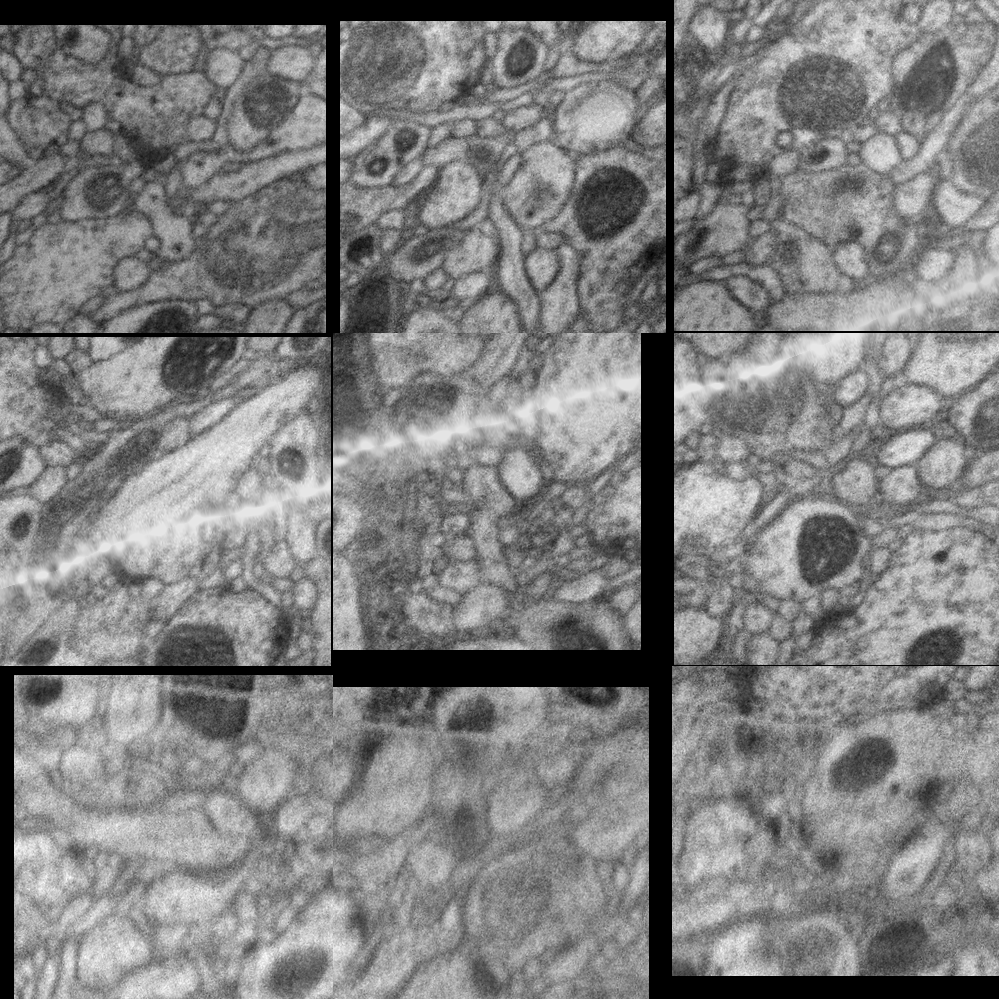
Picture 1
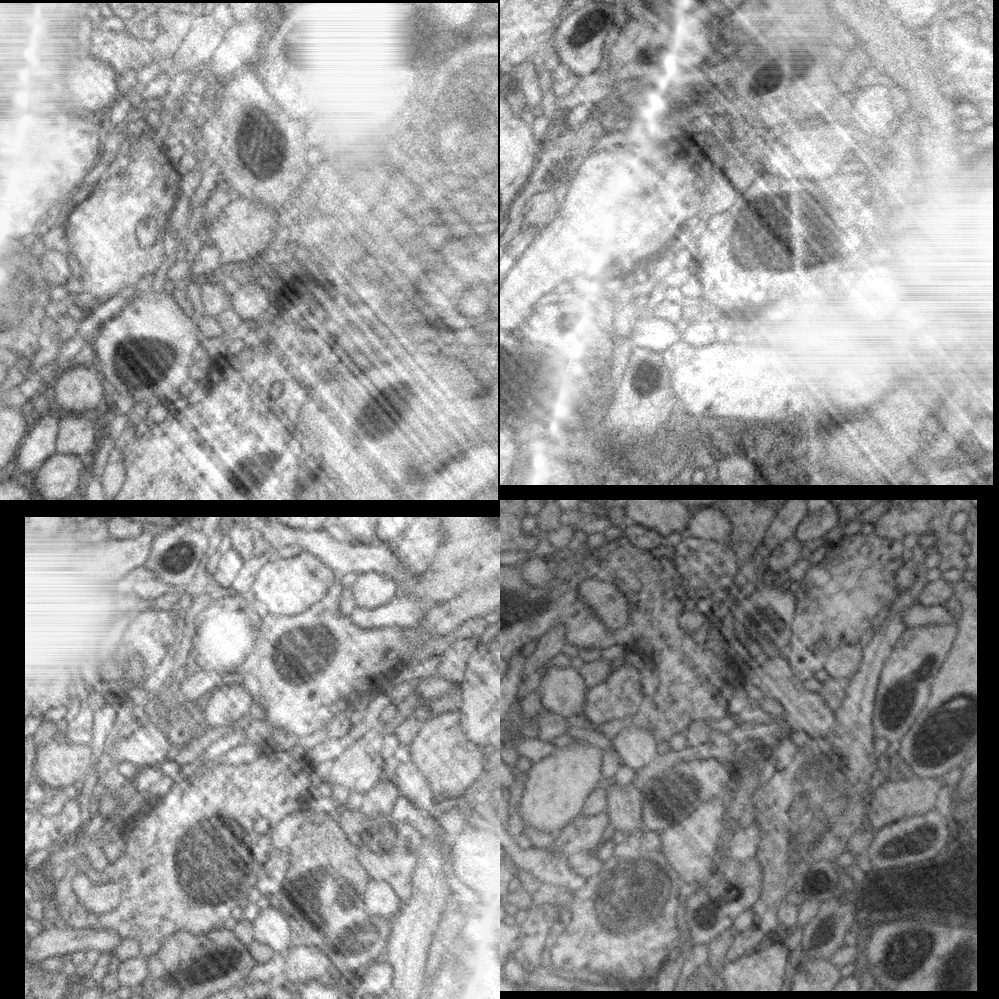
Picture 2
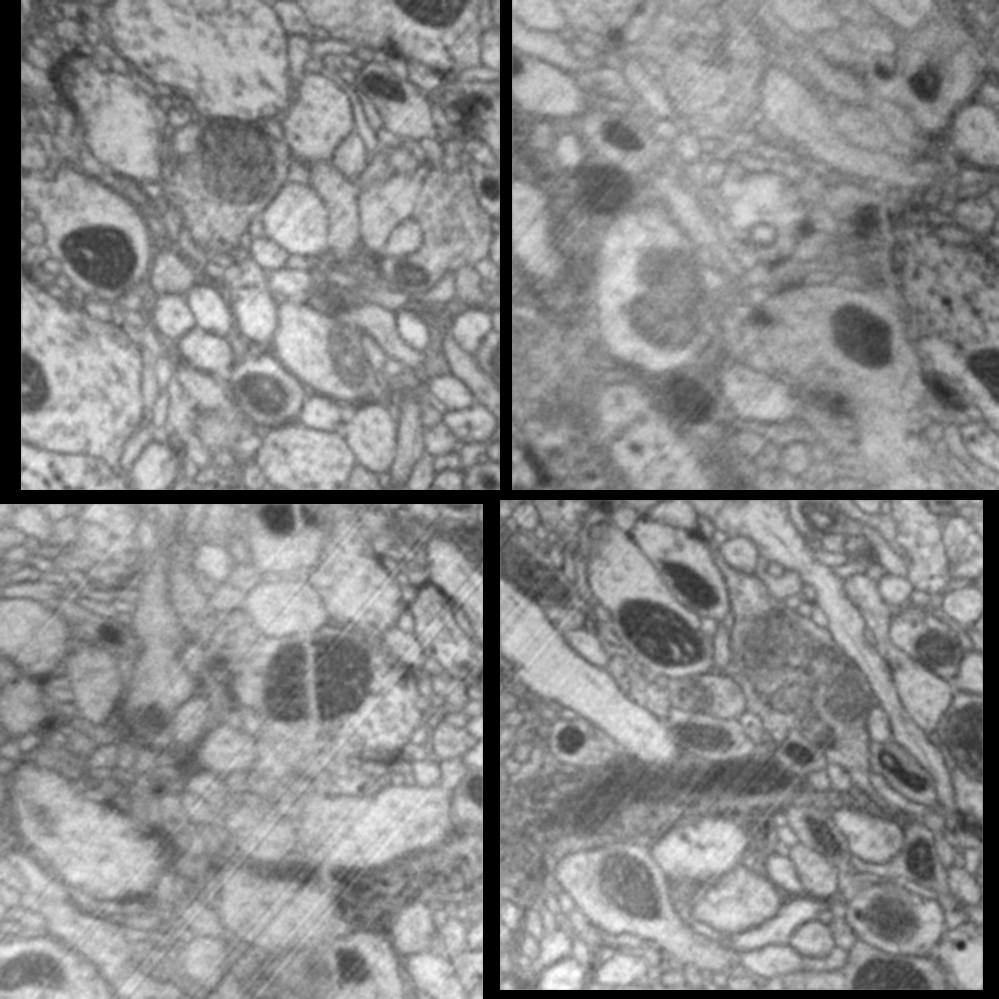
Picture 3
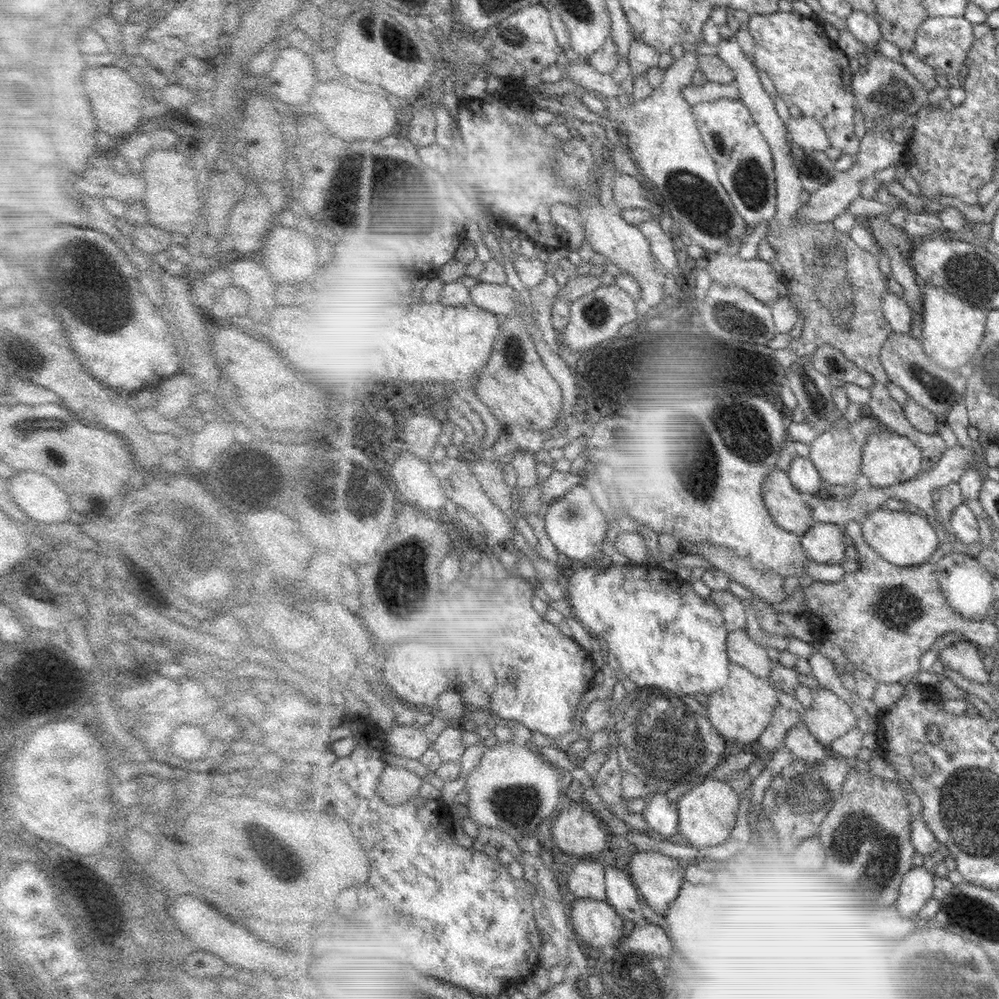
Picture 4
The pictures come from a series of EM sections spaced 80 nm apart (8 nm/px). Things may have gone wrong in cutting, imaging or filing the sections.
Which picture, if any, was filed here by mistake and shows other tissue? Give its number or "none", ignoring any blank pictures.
none

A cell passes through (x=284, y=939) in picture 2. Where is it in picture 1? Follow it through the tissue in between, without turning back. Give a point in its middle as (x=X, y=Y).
(x=881, y=151)

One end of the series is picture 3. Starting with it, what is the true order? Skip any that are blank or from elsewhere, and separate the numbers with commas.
3, 1, 2, 4

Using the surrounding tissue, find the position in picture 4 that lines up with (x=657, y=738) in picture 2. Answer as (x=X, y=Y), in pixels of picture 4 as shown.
(x=993, y=218)

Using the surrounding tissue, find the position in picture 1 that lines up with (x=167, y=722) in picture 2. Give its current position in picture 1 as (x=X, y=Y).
(x=685, y=42)

